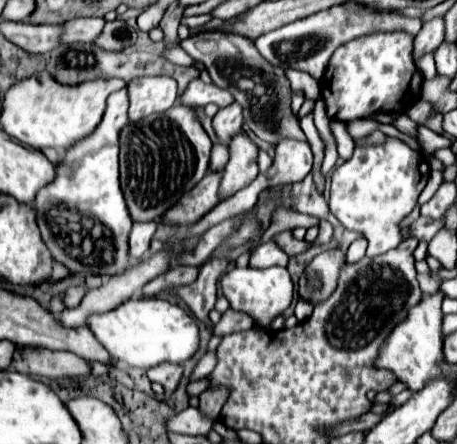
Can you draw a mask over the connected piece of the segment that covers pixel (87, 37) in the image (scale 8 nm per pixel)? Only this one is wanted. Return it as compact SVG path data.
M86 17L86 19L72 19L64 23L64 43L92 43L98 33L102 33L102 25L106 25L100 17Z

